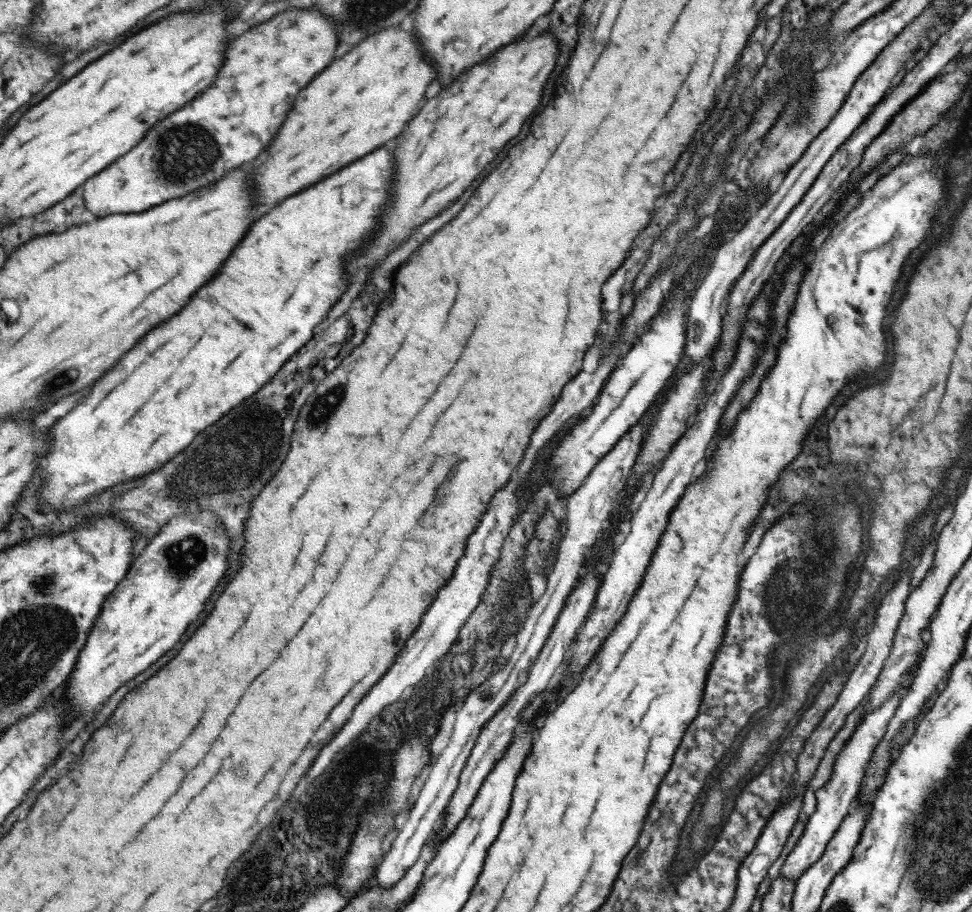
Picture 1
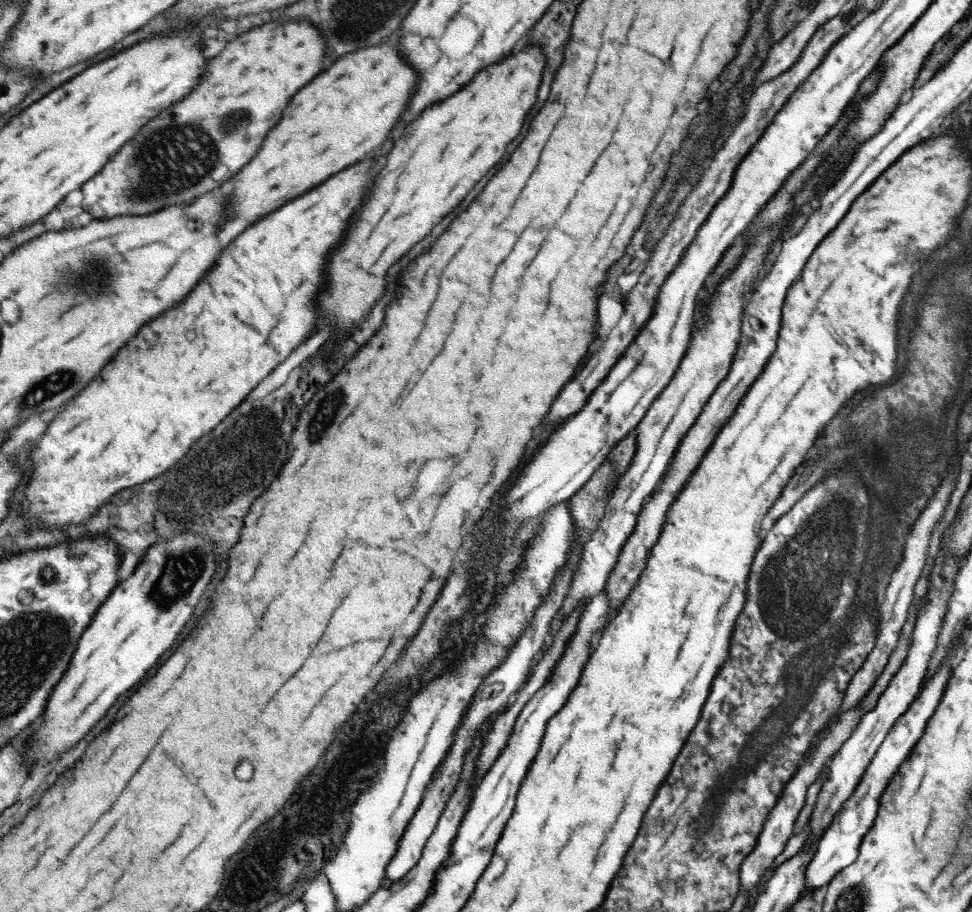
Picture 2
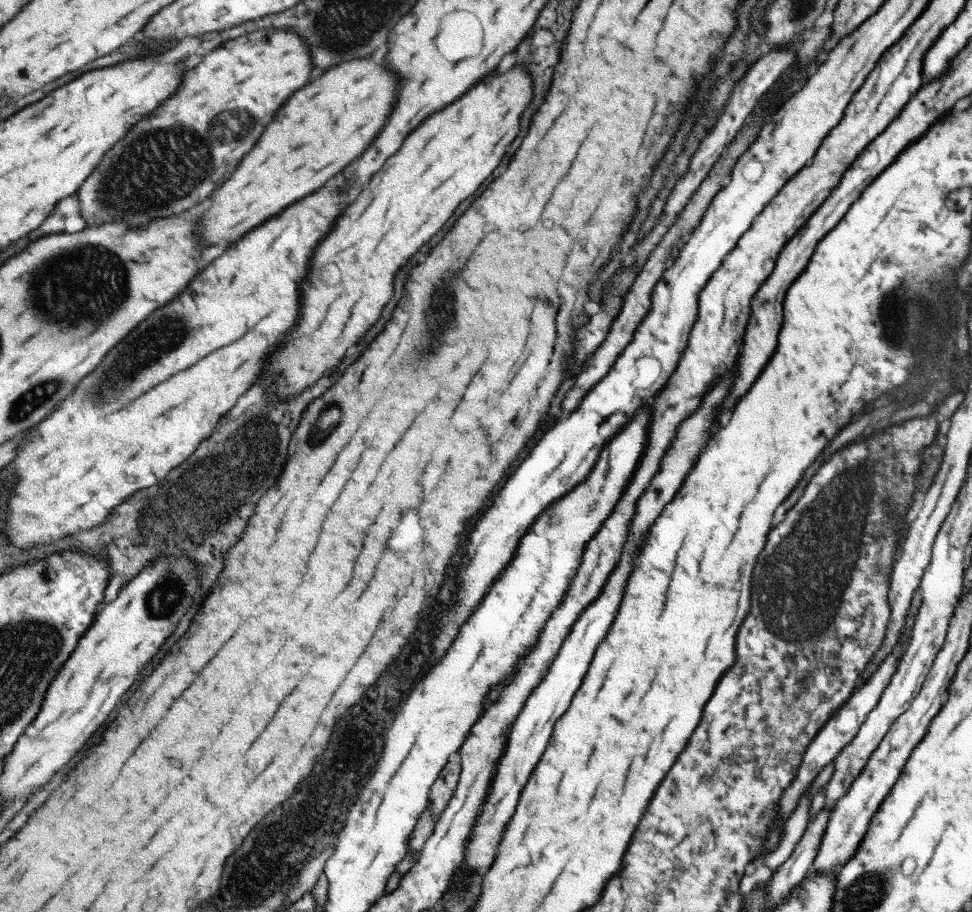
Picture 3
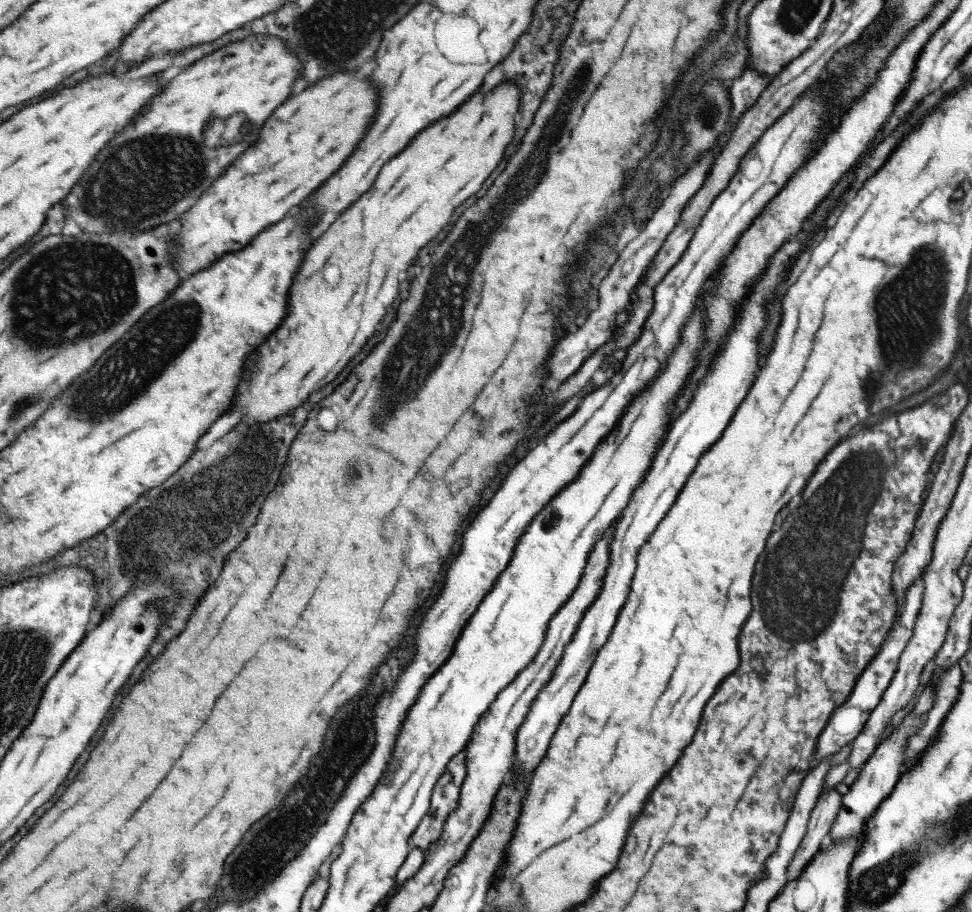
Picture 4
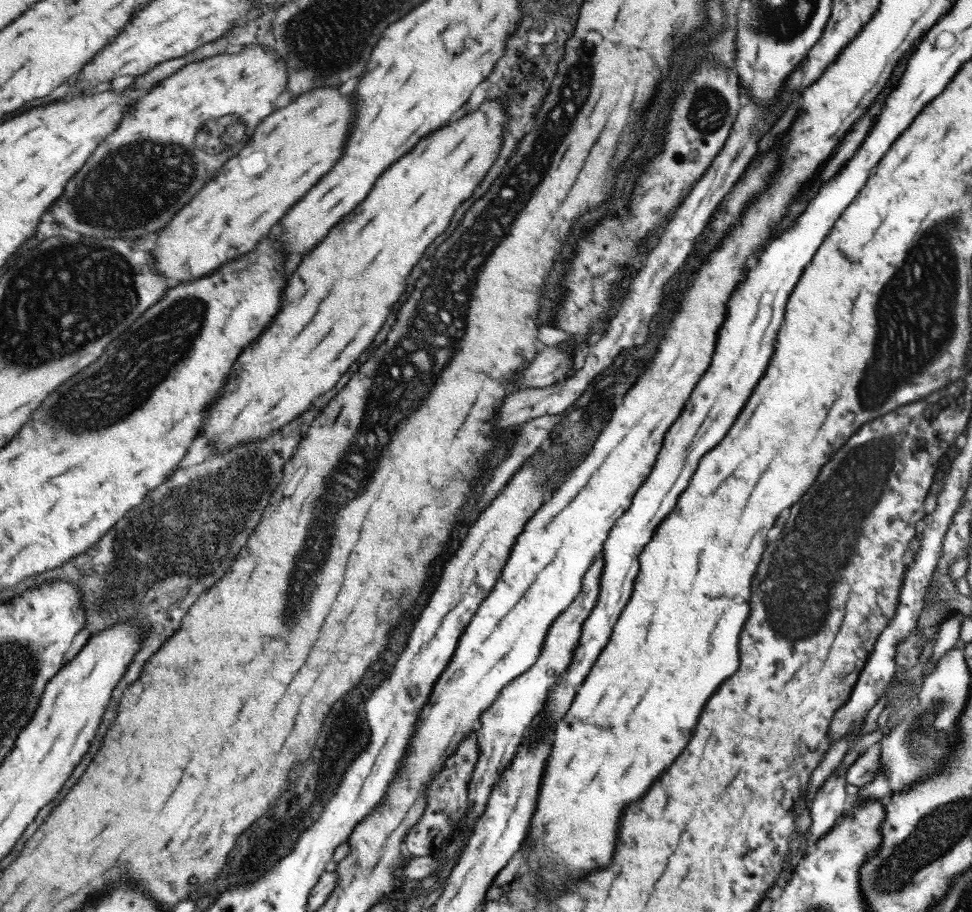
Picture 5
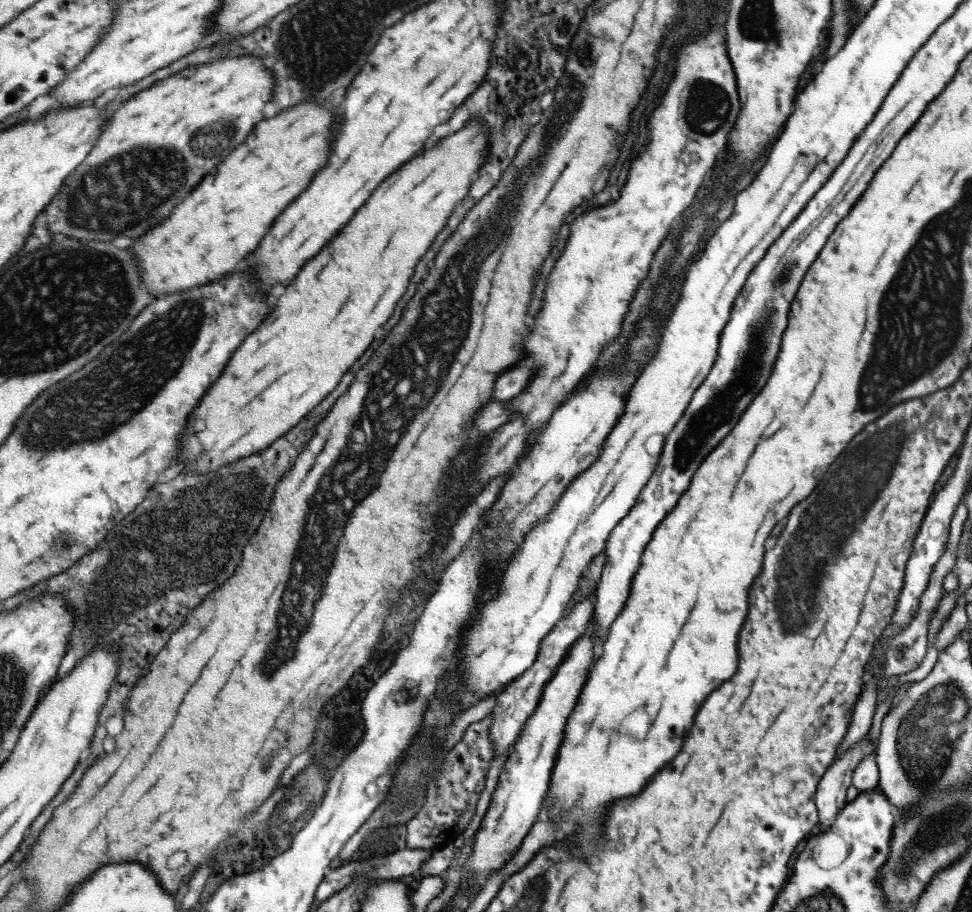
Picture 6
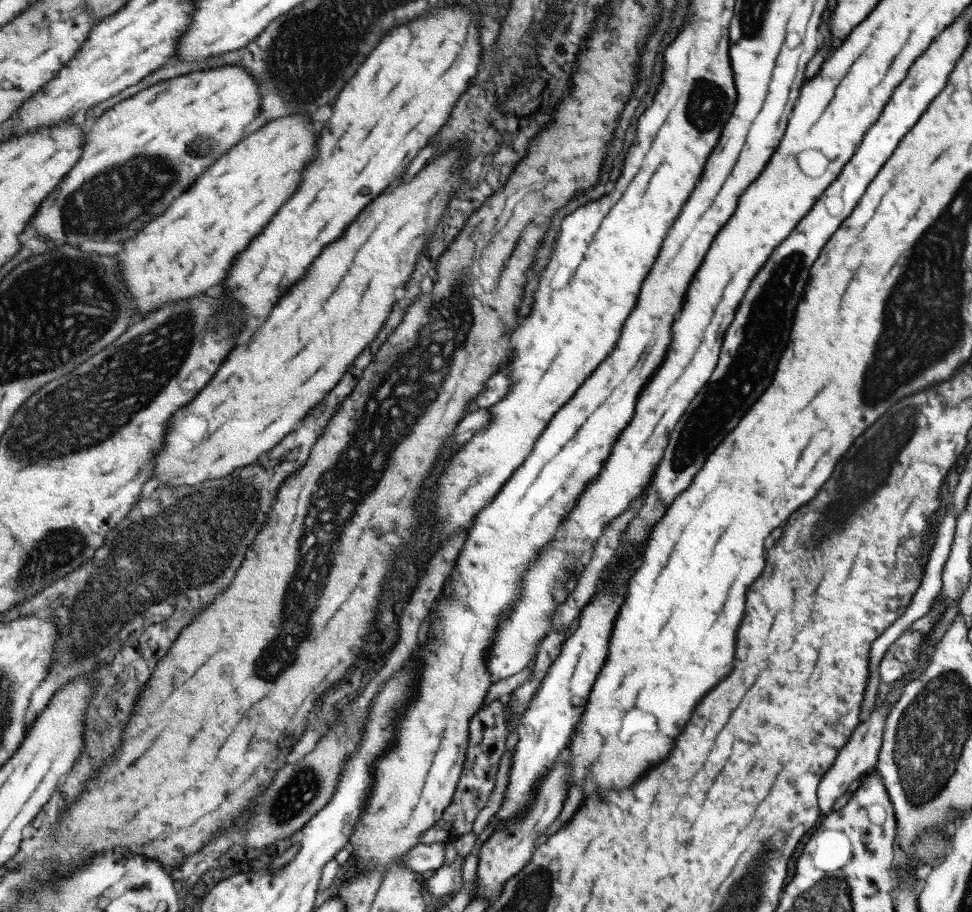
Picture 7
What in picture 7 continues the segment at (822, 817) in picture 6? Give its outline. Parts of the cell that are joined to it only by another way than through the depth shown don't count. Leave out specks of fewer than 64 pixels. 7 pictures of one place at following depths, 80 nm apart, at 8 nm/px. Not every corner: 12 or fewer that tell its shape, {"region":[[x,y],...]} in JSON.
{"region":[[893,703],[874,706],[840,748],[816,788],[820,812],[868,768]]}

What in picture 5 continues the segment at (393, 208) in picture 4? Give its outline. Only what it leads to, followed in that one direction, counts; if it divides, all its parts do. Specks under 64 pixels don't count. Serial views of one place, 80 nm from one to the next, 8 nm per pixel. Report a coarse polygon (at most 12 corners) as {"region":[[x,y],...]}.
{"region":[[505,98],[388,168],[205,416],[267,438],[373,344],[495,164]]}

